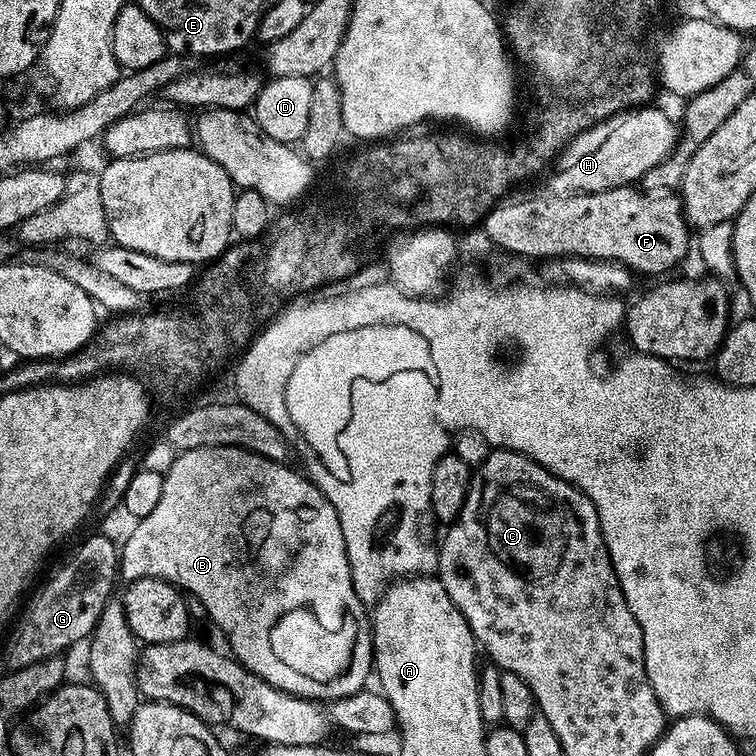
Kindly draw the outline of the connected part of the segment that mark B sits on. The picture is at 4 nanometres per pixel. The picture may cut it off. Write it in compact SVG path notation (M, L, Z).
M191 448L189 452L179 453L164 472L162 499L150 514L139 517L132 533L125 538L118 552L118 576L121 581L131 582L142 578L158 578L176 585L189 597L202 602L207 619L220 627L222 635L228 639L231 655L249 668L254 675L270 682L283 692L301 696L303 700L327 702L346 698L361 691L374 672L374 653L372 633L366 630L366 605L358 598L354 582L350 578L350 562L346 558L346 538L342 538L342 526L334 506L325 498L324 493L312 483L307 475L298 473L288 464L279 464L247 452L241 448Z

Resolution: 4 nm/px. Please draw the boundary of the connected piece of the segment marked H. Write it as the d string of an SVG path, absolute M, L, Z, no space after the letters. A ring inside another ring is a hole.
M641 106L618 112L607 120L583 131L564 148L559 157L560 165L548 180L547 191L552 194L575 194L577 192L601 192L611 188L635 185L654 166L658 166L671 154L678 139L678 124L671 120L660 108Z

